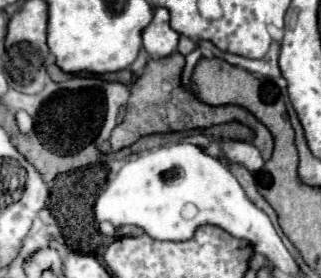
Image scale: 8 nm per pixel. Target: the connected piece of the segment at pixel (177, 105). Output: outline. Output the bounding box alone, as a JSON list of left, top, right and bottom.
[111,53,273,161]

